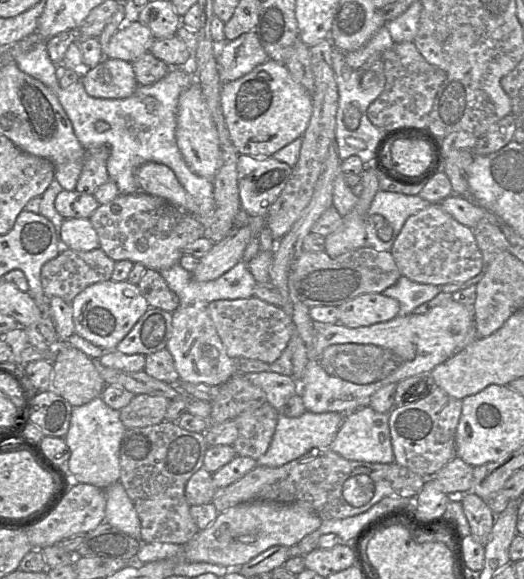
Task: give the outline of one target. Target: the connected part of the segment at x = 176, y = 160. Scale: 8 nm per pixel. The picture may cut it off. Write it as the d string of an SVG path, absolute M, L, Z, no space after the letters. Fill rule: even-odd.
M46 41L38 43L33 49L17 56L16 64L22 72L41 81L56 95L71 121L75 136L85 149L101 145L110 148L107 170L110 180L116 183L120 194L141 191L135 178L135 172L141 165L148 162L164 164L173 170L181 185L193 197L196 203L196 214L192 215L201 221L205 230L209 227L215 212L213 180L201 177L189 168L176 140L179 96L197 82L196 74L192 69L171 68L160 81L148 86L139 85L129 98L103 99L89 96L81 80L67 88L59 85L55 75L57 65L49 57ZM99 120L107 122L110 128L104 132L98 132L95 124Z

